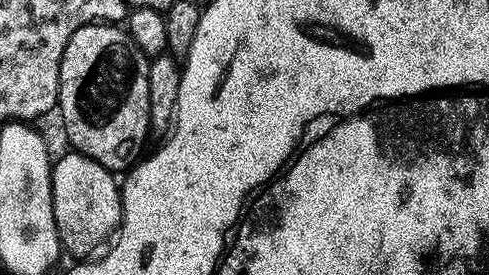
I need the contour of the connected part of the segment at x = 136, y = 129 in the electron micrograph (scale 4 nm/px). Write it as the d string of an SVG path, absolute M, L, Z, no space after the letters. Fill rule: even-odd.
M88 23L80 27L74 35L70 36L67 41L67 49L61 58L61 79L57 82L57 106L62 109L63 121L66 125L66 137L74 152L99 161L99 165L103 165L114 173L128 172L142 158L141 146L144 145L145 138L150 138L151 135L151 128L149 126L149 86L147 85L149 60L150 58L142 53L139 45L135 43L126 28L115 23Z

